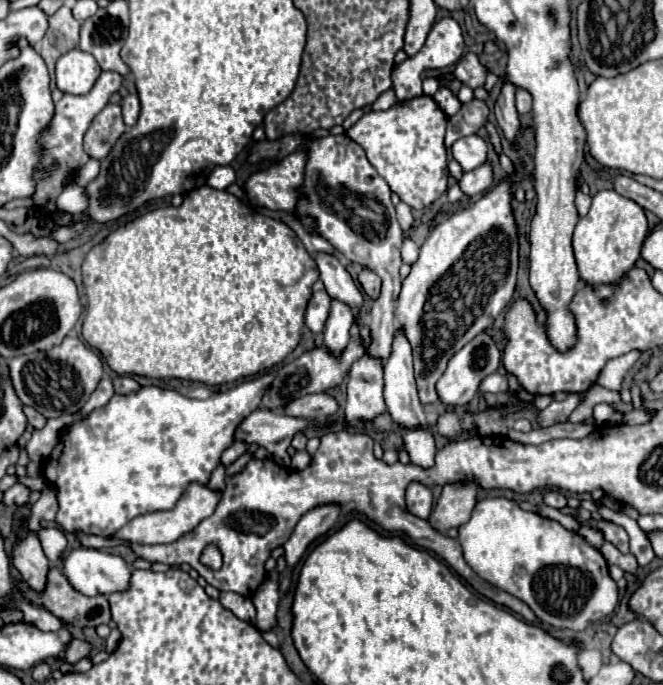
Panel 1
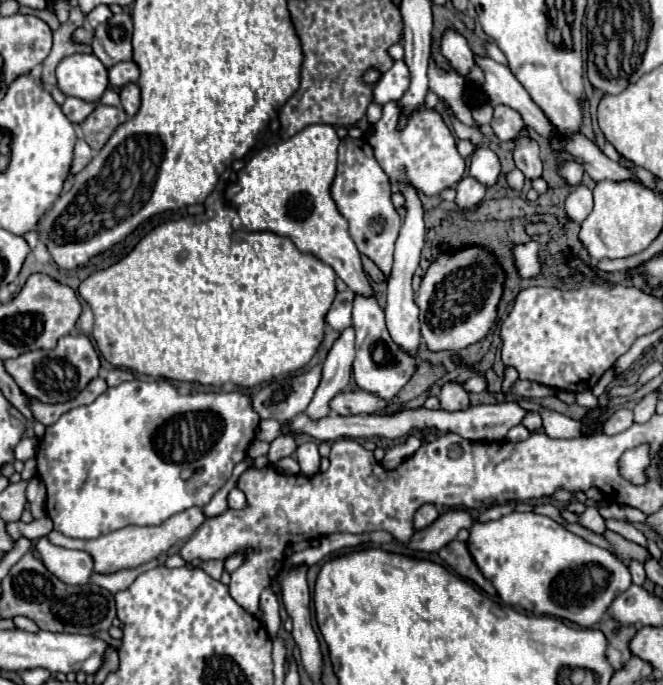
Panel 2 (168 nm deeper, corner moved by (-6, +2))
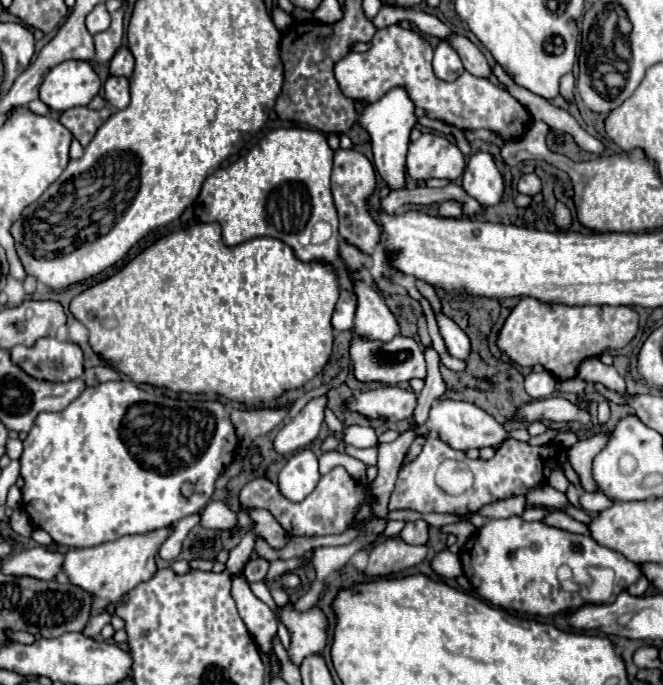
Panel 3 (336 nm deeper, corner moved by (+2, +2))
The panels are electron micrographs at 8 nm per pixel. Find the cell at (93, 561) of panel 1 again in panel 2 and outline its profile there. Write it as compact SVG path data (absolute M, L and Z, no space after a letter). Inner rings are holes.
M40 537L36 543L36 553L48 571L66 585L86 585L94 575L92 557L88 557L84 551L56 547L46 537Z

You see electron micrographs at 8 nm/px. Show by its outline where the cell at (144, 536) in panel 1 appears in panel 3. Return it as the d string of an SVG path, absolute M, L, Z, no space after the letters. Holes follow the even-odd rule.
M158 529L146 535L126 535L110 543L102 543L88 549L70 549L64 555L62 571L68 575L68 581L88 593L92 593L92 615L108 611L114 615L116 605L126 597L130 589L148 581L156 573L154 555L170 535L170 529Z

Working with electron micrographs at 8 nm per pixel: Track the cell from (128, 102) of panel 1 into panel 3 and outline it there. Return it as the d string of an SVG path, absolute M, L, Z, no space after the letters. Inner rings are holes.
M108 75L108 79L104 81L104 99L106 99L114 109L124 109L124 107L130 103L128 79L126 79L126 77Z

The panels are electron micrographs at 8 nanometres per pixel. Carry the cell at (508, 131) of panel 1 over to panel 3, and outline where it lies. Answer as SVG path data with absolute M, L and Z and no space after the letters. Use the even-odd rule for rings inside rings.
M532 173L532 175L524 175L520 181L518 181L518 191L528 195L528 197L534 197L536 193L542 191L542 183L540 179Z

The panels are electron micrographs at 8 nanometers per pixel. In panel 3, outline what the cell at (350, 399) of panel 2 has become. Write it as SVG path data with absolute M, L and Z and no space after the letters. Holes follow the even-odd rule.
M380 387L374 391L358 393L348 401L348 409L362 413L368 419L380 421L402 421L410 419L416 407L418 395L400 387Z

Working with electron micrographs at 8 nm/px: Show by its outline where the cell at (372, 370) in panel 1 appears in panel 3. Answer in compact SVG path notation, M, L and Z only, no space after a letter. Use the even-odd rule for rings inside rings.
M396 335L390 343L354 339L350 347L350 357L354 363L354 375L358 381L380 381L388 385L396 385L414 377L412 371L420 367L404 367L404 363L392 361L392 355L398 353L398 347L420 347L414 339ZM408 369L408 373L406 373Z

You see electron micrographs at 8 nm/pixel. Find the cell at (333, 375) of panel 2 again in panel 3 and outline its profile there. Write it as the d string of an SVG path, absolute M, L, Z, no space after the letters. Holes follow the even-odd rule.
M326 395L312 399L294 419L290 419L278 431L274 439L274 451L282 457L288 457L296 453L296 449L310 445L322 427L324 407L326 407Z

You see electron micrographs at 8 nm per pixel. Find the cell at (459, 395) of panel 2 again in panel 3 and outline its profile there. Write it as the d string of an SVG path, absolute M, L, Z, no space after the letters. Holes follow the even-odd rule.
M442 399L436 405L432 405L428 421L416 429L416 437L430 435L430 433L436 433L448 447L462 451L462 453L468 449L492 447L508 437L506 429L498 421L494 421L486 411L482 411L476 405L470 405L464 401L452 401L452 399Z

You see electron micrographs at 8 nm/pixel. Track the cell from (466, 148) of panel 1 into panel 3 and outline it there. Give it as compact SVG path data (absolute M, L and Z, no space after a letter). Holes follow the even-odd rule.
M474 153L462 177L464 191L478 203L492 207L502 199L504 181L490 153Z

